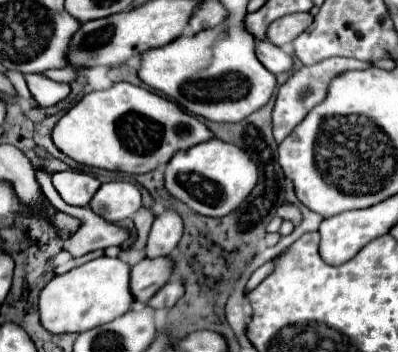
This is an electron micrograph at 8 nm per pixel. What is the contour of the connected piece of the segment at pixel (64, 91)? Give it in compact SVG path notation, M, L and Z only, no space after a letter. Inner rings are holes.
M26 73L24 79L28 83L30 93L40 103L40 107L56 105L58 101L62 101L62 99L66 99L70 95L70 85L68 83L58 83L58 81L52 81L50 77L36 75L36 73L34 75Z

